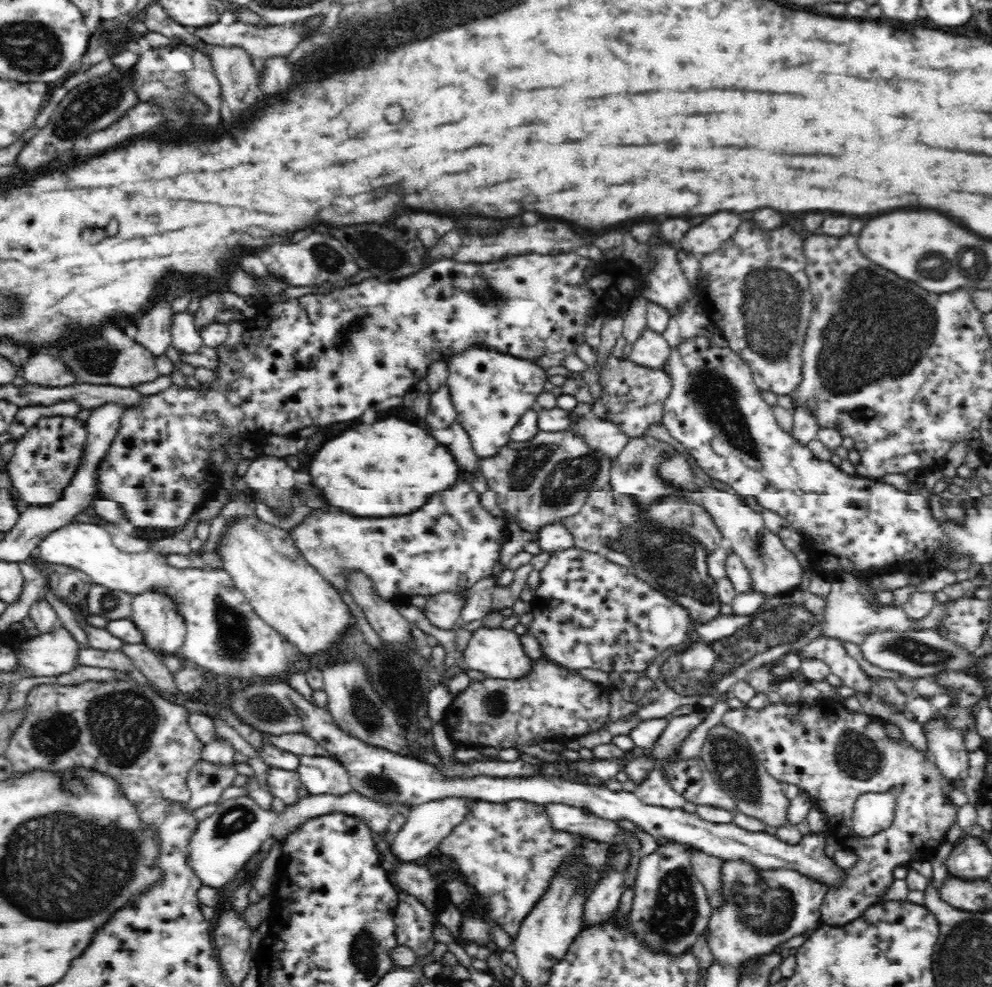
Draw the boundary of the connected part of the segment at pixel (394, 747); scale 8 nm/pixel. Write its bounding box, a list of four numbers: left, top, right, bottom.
[322,659,407,755]

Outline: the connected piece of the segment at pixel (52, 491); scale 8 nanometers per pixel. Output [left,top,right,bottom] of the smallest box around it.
[7,416,86,505]

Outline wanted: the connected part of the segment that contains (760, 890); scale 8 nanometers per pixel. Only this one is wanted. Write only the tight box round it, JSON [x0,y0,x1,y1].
[707,862,829,970]

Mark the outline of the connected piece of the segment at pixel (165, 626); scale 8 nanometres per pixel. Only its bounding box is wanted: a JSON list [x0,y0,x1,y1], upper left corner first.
[129,592,185,655]

